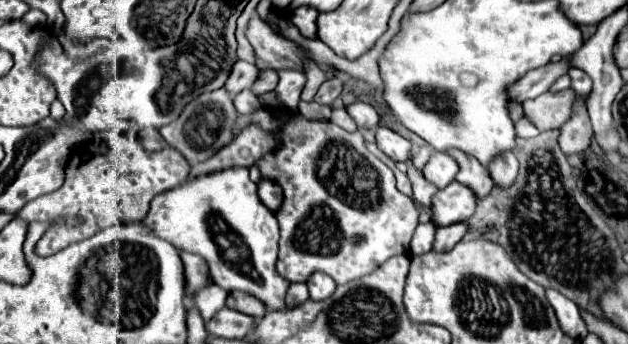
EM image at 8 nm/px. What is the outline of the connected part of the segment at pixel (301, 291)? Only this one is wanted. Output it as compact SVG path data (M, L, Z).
M291 283L289 285L287 297L285 297L285 303L287 303L289 309L305 303L307 299L309 299L309 293L307 293L307 285L305 283Z

